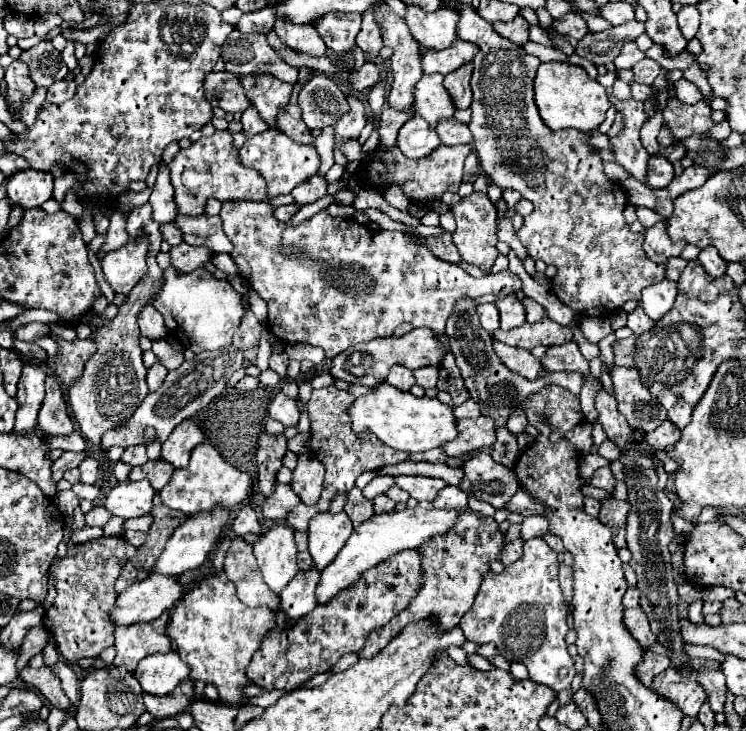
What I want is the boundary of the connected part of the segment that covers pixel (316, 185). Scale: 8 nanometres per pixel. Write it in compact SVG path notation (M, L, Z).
M315 173L315 177L309 177L305 183L297 185L291 191L291 195L295 199L295 205L303 207L303 205L313 203L313 201L317 201L317 199L321 199L321 197L327 195L327 181L325 181L323 175Z

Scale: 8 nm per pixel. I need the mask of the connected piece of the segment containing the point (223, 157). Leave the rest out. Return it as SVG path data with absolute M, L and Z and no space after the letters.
M229 129L215 131L211 137L201 137L191 147L181 149L169 165L171 185L175 187L175 203L179 215L199 217L205 213L205 203L209 197L219 201L229 199L247 199L247 201L263 201L267 199L267 183L255 171L239 161L239 149L233 145L233 133Z

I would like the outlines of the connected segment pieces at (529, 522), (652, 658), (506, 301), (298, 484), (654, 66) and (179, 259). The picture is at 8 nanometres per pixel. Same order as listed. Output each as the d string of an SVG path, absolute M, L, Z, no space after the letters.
M543 515L525 517L525 521L521 523L521 537L525 541L533 539L533 537L543 537L547 531L549 531L549 521Z
M647 651L643 655L643 661L639 663L639 679L641 679L641 683L647 685L647 687L651 687L655 675L659 675L669 665L671 665L671 661L669 661L667 655L659 655L659 653Z
M511 293L503 299L497 299L495 305L499 307L499 315L501 315L501 327L507 331L507 329L515 329L519 325L525 323L525 307L521 303L521 299Z
M303 453L299 455L297 467L293 469L293 481L291 489L299 495L299 499L307 505L313 505L319 501L321 487L323 487L323 463L313 453Z
M643 59L639 61L635 67L633 67L633 73L635 73L635 81L637 83L643 83L643 85L653 85L653 81L657 79L657 75L661 73L661 65L653 59Z
M181 243L179 247L173 247L169 253L171 253L173 267L179 271L185 271L185 273L205 267L207 263L211 263L211 257L215 255L211 249L193 247L193 245L185 245L185 243Z

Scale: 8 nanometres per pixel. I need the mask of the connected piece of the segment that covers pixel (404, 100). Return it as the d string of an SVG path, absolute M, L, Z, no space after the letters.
M379 7L375 9L375 17L383 27L383 43L385 47L393 49L391 55L391 71L393 71L393 85L389 91L389 105L393 109L407 109L411 105L411 101L415 101L415 85L421 81L423 77L423 69L421 69L421 55L419 55L419 45L417 41L411 37L405 21L395 15L389 7Z

